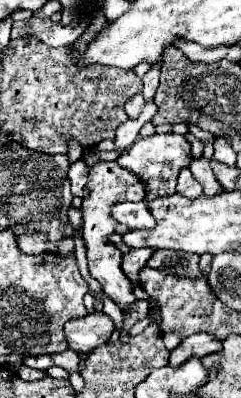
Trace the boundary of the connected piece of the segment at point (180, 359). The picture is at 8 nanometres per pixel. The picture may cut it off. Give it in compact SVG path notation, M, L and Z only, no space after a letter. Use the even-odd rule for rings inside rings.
M195 333L183 339L183 343L171 351L171 359L169 365L171 367L179 367L181 363L185 363L191 357L205 357L209 353L217 353L221 351L221 341L213 339L213 335L209 333Z

